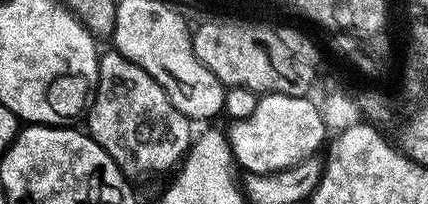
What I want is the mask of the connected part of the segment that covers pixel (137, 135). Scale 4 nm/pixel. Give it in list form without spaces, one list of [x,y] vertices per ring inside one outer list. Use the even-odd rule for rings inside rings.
[[[118,50],[100,53],[99,75],[95,93],[85,114],[86,133],[101,144],[105,152],[124,174],[153,174],[157,170],[178,167],[191,148],[192,119],[187,118],[169,100],[165,88],[133,60],[121,56]]]

